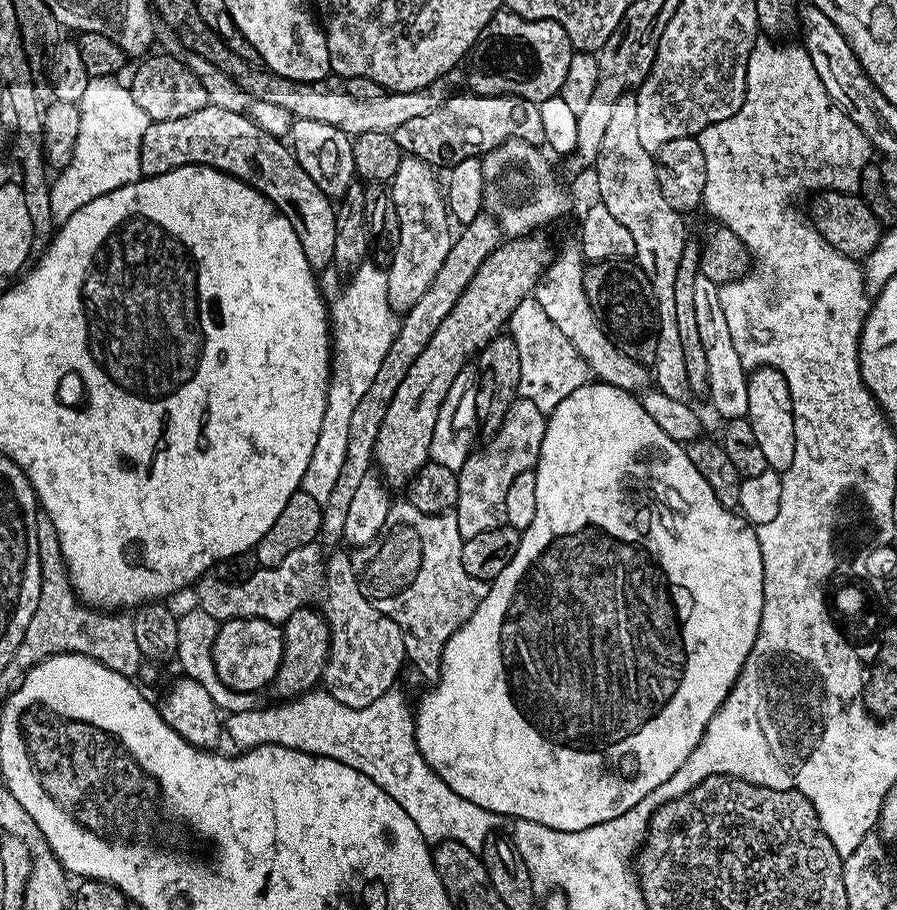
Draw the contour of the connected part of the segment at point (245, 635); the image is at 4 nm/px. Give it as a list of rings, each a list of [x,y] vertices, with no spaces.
[[[225,620],[219,625],[213,642],[214,670],[228,687],[235,691],[259,693],[267,689],[278,674],[284,653],[281,625],[268,620]]]

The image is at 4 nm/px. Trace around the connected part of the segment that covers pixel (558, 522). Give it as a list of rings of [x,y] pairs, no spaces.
[[[589,382],[563,398],[556,409],[547,413],[546,419],[548,421],[546,434],[540,443],[538,462],[534,469],[538,482],[538,487],[534,490],[534,522],[530,522],[530,526],[526,526],[526,530],[520,533],[518,550],[514,553],[514,558],[510,558],[510,566],[506,566],[506,570],[502,570],[502,574],[498,574],[498,578],[489,583],[486,598],[482,598],[478,610],[474,610],[471,618],[446,642],[440,659],[440,678],[429,687],[432,689],[429,690],[428,696],[421,698],[420,705],[415,705],[414,723],[416,725],[416,745],[422,758],[426,758],[428,765],[440,775],[442,782],[446,782],[446,786],[450,786],[450,790],[454,790],[456,797],[463,803],[465,800],[466,803],[473,804],[476,808],[485,808],[486,811],[497,812],[500,816],[512,816],[513,821],[529,820],[538,822],[542,826],[550,826],[559,832],[573,832],[574,830],[586,830],[590,826],[598,826],[598,822],[610,822],[610,818],[618,818],[618,814],[626,814],[626,810],[642,802],[646,794],[658,790],[658,786],[662,786],[662,782],[666,782],[666,778],[670,778],[670,774],[674,774],[674,770],[678,770],[678,766],[682,766],[682,762],[690,758],[690,750],[698,746],[710,718],[714,718],[722,702],[732,693],[734,682],[754,646],[754,638],[758,634],[762,618],[764,571],[762,570],[762,550],[758,546],[755,527],[749,524],[739,511],[722,506],[722,502],[714,498],[714,490],[710,490],[706,478],[702,478],[702,474],[698,474],[698,470],[694,467],[694,462],[690,462],[687,447],[681,441],[670,438],[670,434],[664,433],[656,425],[654,418],[646,414],[646,410],[633,393],[603,382]]]

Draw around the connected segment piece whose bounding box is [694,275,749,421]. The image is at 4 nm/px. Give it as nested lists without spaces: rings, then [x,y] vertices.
[[[701,275],[694,282],[694,322],[698,325],[698,338],[702,338],[702,351],[706,354],[706,400],[712,403],[718,415],[724,416],[725,421],[745,419],[748,415],[749,373],[742,366],[742,358],[738,358],[738,350],[734,350],[734,341],[730,338],[730,329],[722,311],[719,287]]]

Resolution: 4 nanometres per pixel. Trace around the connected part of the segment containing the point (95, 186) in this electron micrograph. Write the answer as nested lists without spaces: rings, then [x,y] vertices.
[[[93,76],[89,79],[86,90],[80,99],[81,125],[78,126],[78,142],[74,142],[74,154],[70,158],[70,166],[66,166],[59,173],[57,180],[50,184],[50,206],[52,207],[53,225],[65,224],[71,216],[86,202],[94,202],[102,194],[110,194],[110,190],[118,190],[127,184],[133,184],[141,179],[140,147],[142,138],[149,126],[146,110],[134,102],[134,94],[127,83],[119,84],[119,79],[110,76]]]

